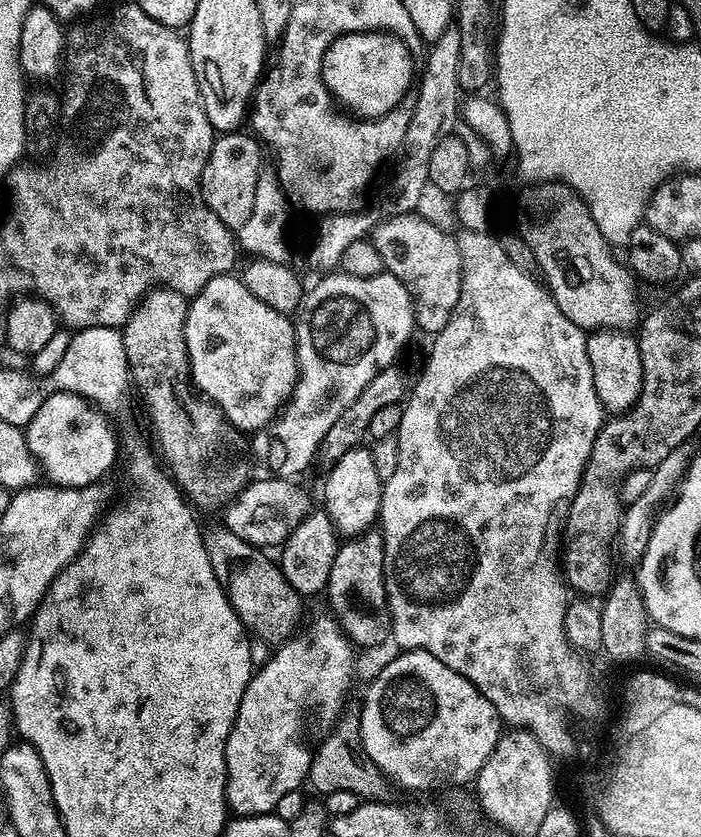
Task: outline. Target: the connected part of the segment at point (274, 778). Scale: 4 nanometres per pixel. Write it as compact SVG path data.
M316 616L306 624L291 638L283 641L277 647L280 649L277 652L275 649L269 655L267 662L253 671L242 694L230 738L226 738L224 743L228 806L236 816L267 816L275 813L279 800L286 794L297 791L301 787L300 783L303 785L308 779L313 754L313 749L308 748L308 740L312 746L319 745L324 737L331 734L345 711L344 695L352 688L357 649L345 635L339 619Z

